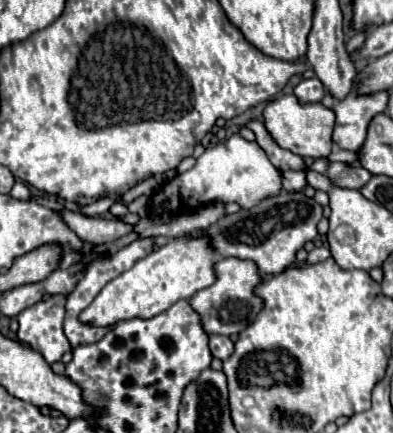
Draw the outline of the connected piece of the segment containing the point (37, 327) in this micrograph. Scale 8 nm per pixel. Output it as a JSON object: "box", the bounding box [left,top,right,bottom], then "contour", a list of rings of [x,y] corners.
{"box":[17,295,71,363],"contour":[[[51,295],[47,301],[39,301],[17,315],[19,341],[39,351],[47,363],[61,361],[63,353],[71,351],[63,333],[65,301],[65,295]]]}

